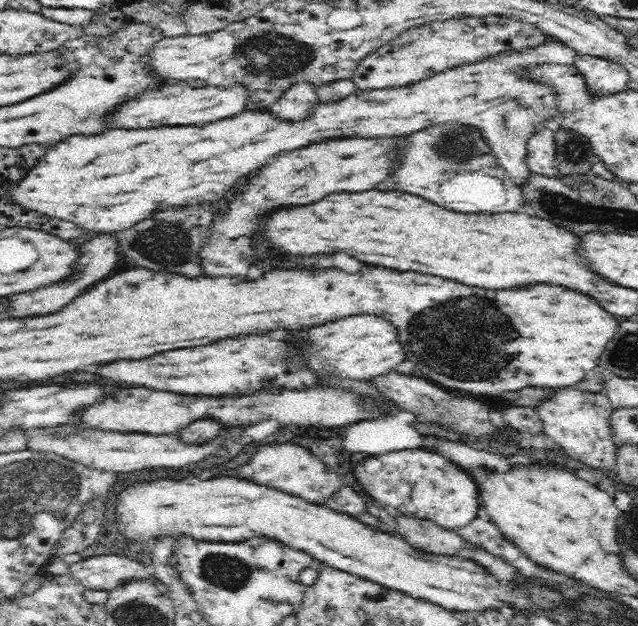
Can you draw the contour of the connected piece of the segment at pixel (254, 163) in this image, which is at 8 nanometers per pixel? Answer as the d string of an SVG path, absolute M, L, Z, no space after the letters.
M551 39L542 48L532 48L532 54L504 54L494 60L467 65L462 68L447 69L438 76L421 82L399 87L381 88L369 91L354 89L346 98L336 102L316 102L308 116L302 120L286 120L272 112L260 110L242 110L232 118L220 118L216 122L208 122L202 126L184 124L184 126L156 126L156 128L116 128L108 130L108 134L96 138L70 138L68 142L48 150L48 154L38 162L36 170L28 174L28 182L20 184L16 190L16 202L24 202L24 206L32 210L40 210L46 214L54 214L58 218L72 220L96 234L116 234L120 230L134 228L138 222L146 218L154 218L158 212L168 210L184 210L198 204L212 204L226 194L226 188L246 176L252 170L258 170L268 162L268 158L290 152L296 148L304 148L310 144L322 144L332 138L392 138L410 134L414 130L424 128L428 122L440 120L460 120L472 122L485 135L486 141L492 147L492 154L497 158L500 168L509 176L518 188L524 191L532 176L527 165L527 139L531 138L542 128L542 122L551 117L551 110L556 97L549 88L528 86L528 82L512 78L508 74L508 66L516 66L516 62L542 62L548 58L554 61L574 62L577 52L564 43Z

